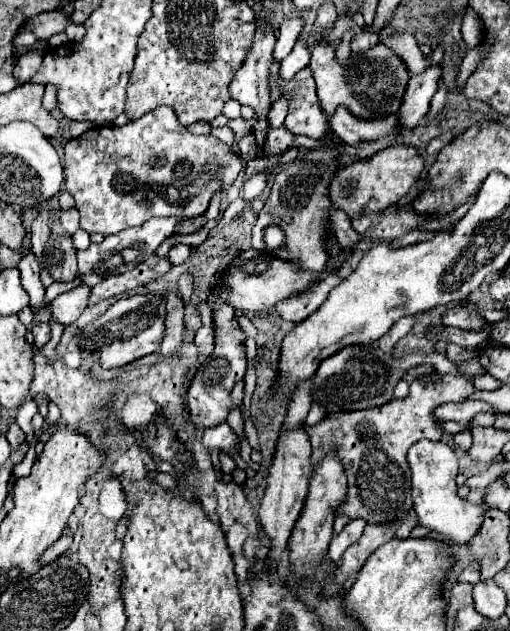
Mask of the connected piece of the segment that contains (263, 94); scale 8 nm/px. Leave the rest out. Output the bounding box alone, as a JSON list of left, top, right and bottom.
[229,16,275,148]

